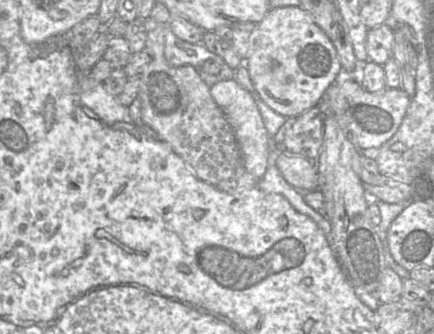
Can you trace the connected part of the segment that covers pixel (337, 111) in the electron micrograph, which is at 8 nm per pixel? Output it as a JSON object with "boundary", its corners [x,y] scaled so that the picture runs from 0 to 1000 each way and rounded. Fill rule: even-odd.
{"boundary":[[[788,207],[774,240],[758,257],[730,314],[749,341],[770,341],[790,371],[813,431],[829,449],[873,443],[917,389],[947,293],[926,263],[885,263],[848,275]]]}

